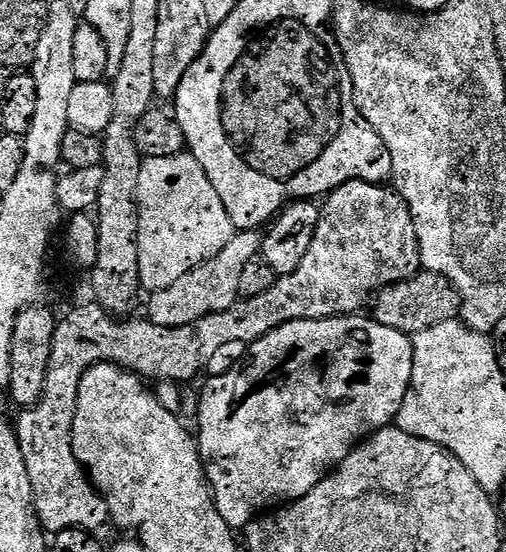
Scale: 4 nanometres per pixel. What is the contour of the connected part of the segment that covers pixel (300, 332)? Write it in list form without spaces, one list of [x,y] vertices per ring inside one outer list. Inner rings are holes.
[[[357,313],[342,315],[334,319],[303,319],[282,325],[278,329],[274,329],[274,333],[262,337],[247,348],[248,356],[245,357],[244,364],[236,372],[229,369],[223,373],[213,374],[207,380],[209,383],[205,385],[204,392],[202,390],[199,392],[200,435],[198,431],[198,446],[200,457],[204,461],[204,474],[208,477],[208,485],[212,488],[212,495],[216,499],[218,513],[222,513],[222,521],[226,521],[228,527],[247,528],[253,519],[261,513],[267,512],[273,504],[287,505],[306,497],[306,493],[310,493],[310,489],[317,487],[326,476],[332,474],[333,470],[339,467],[341,461],[354,450],[361,440],[375,435],[377,431],[389,426],[399,416],[414,369],[411,338],[403,335],[398,329],[390,329],[386,325],[382,325],[377,319],[371,317],[363,319],[362,316],[363,314]]]

